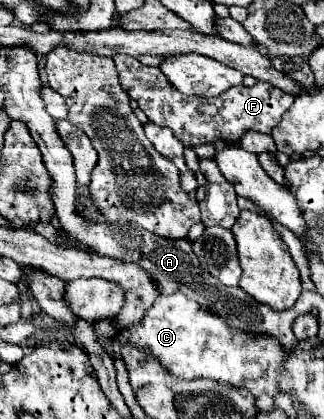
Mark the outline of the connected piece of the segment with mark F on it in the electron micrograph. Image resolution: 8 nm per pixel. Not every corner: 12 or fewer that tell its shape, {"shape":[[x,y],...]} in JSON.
{"shape":[[113,56],[123,90],[187,146],[271,134],[293,94],[269,82],[201,100]]}

